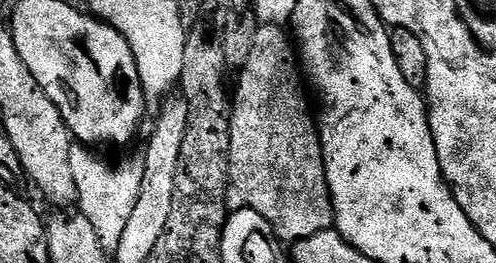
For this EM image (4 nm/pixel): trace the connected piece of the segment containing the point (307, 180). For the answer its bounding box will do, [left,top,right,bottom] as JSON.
[229,23,335,245]

